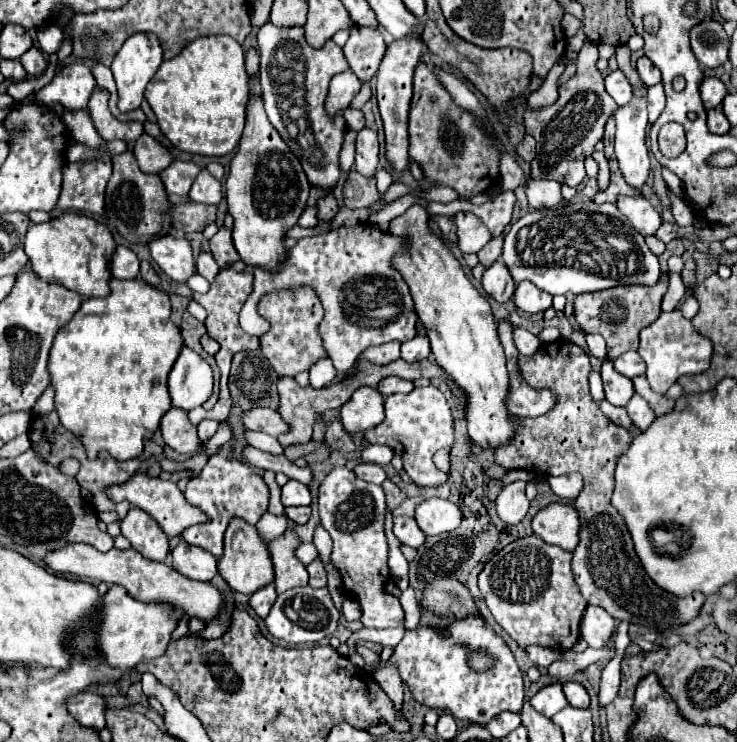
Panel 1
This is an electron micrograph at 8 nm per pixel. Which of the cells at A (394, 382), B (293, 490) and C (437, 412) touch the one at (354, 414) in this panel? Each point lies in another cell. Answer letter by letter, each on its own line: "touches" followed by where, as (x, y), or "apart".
A: touches (379, 392)
B: apart
C: touches (383, 418)

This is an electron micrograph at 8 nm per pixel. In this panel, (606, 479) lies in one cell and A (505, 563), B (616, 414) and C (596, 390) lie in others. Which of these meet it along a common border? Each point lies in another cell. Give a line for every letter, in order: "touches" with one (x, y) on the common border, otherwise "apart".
A: touches (575, 580)
B: touches (610, 419)
C: touches (588, 388)

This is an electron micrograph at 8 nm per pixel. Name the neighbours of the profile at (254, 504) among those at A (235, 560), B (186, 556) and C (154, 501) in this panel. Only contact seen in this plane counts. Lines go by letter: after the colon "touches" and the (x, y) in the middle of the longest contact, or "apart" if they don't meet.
A: touches (226, 529)
B: touches (199, 547)
C: touches (199, 509)

